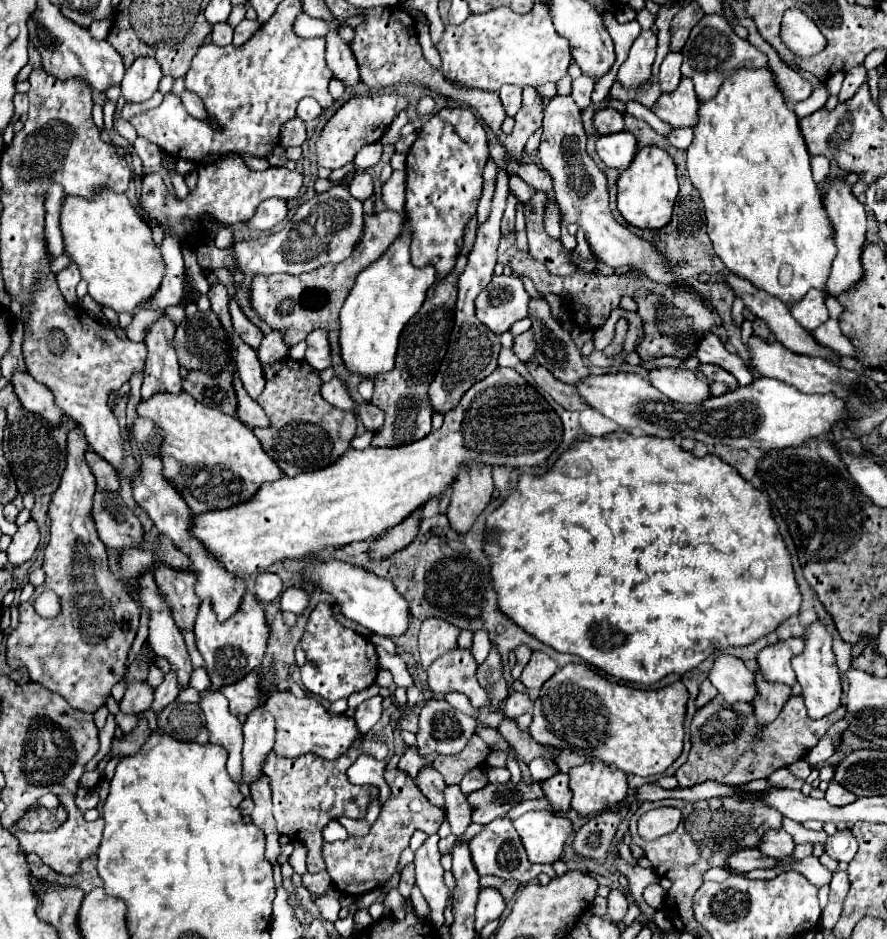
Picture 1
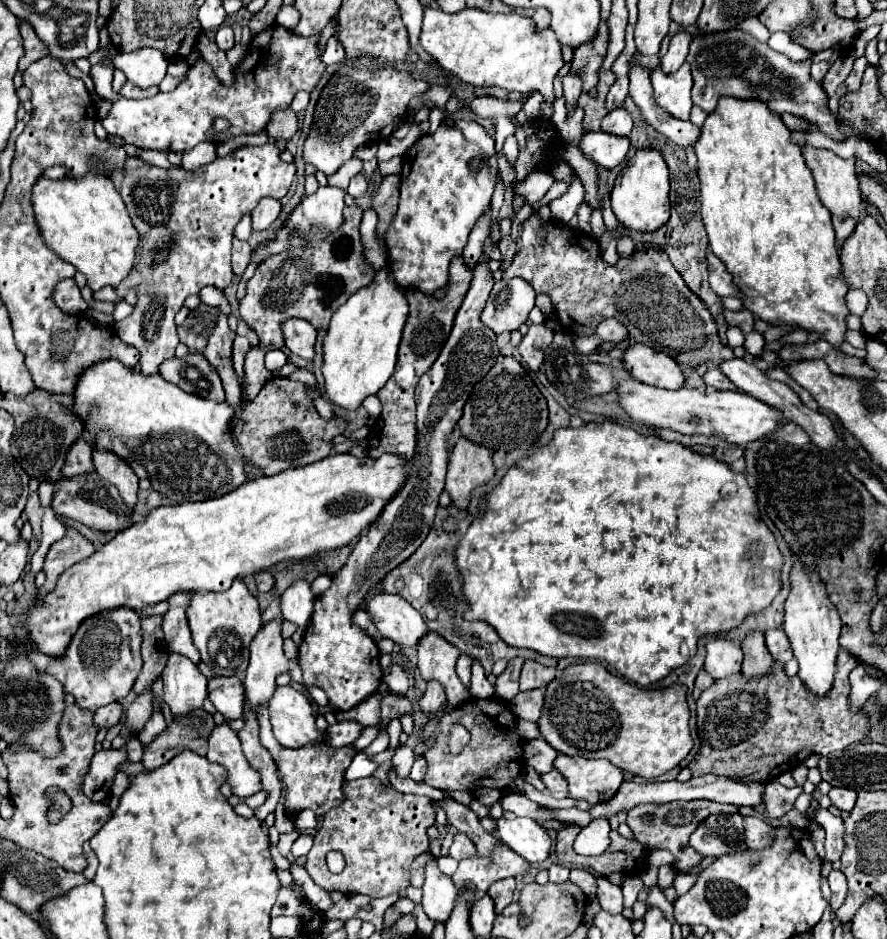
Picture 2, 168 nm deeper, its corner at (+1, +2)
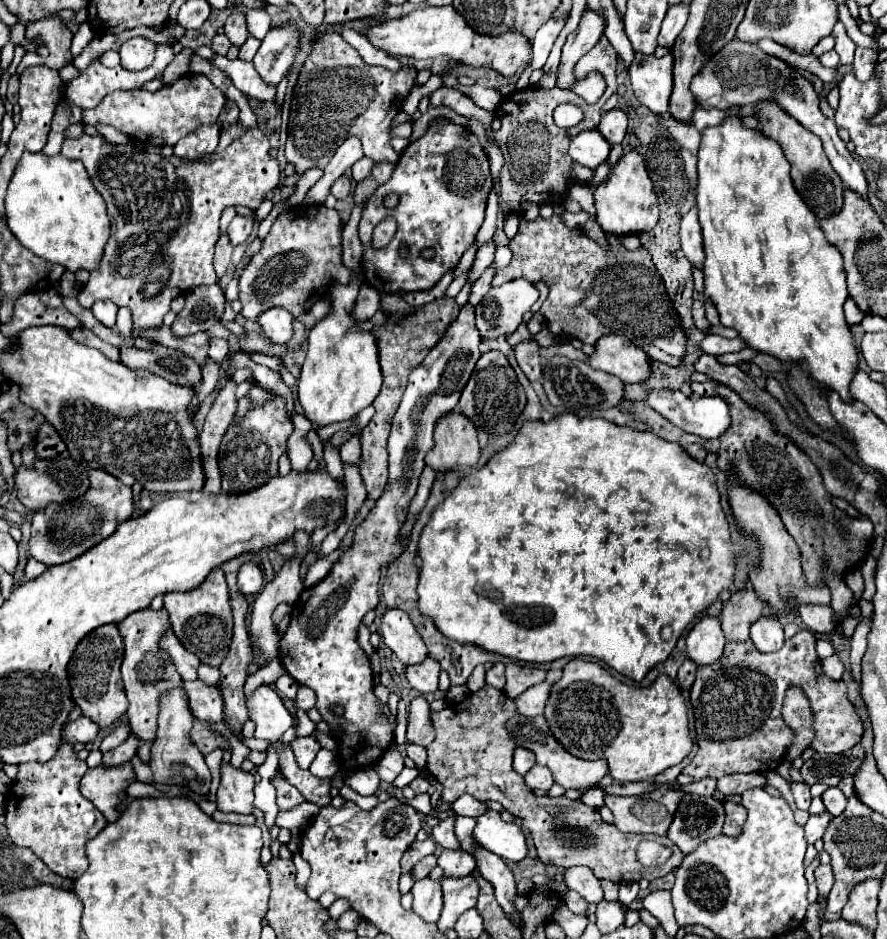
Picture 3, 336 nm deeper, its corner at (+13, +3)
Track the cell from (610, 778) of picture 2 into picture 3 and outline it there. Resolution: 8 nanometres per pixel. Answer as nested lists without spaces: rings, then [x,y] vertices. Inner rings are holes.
[[[515,715],[507,721],[507,731],[509,731],[509,737],[515,741],[515,745],[533,751],[537,757],[537,763],[547,765],[553,773],[555,783],[563,785],[565,789],[573,789],[573,787],[589,789],[589,787],[597,785],[607,775],[607,763],[603,759],[601,761],[585,761],[585,759],[579,759],[579,757],[567,753],[565,747],[551,735],[551,729],[547,727],[547,721],[543,719],[543,715],[539,715],[539,717]]]

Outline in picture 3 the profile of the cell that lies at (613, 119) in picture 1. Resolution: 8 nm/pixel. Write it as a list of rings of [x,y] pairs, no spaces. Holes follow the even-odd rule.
[[[611,109],[609,113],[603,115],[601,125],[597,129],[611,145],[621,143],[627,131],[627,115],[621,109]]]

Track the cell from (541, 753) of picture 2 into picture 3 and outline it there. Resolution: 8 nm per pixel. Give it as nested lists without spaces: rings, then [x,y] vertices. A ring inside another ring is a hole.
[[[517,747],[515,749],[515,757],[513,757],[513,769],[519,773],[519,775],[525,775],[531,767],[535,765],[535,755],[523,747]]]

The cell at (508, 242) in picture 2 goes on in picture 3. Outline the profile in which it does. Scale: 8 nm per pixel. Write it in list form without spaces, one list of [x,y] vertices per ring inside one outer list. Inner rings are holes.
[[[493,265],[471,285],[471,295],[469,295],[469,305],[471,307],[475,307],[481,299],[483,299],[483,295],[491,289],[491,279],[493,279],[493,275],[495,275],[495,269],[493,269]]]

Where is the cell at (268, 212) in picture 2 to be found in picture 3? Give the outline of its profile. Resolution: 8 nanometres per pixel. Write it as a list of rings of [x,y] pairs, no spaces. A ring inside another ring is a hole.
[[[237,215],[227,227],[227,235],[229,235],[231,245],[235,247],[239,243],[245,243],[249,239],[249,235],[251,235],[251,229],[253,229],[253,219]]]

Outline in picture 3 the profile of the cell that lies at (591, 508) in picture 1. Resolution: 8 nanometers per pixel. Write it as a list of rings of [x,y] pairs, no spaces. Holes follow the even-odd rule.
[[[561,413],[547,423],[525,421],[513,443],[491,455],[485,467],[465,475],[443,503],[433,509],[419,537],[419,557],[419,611],[431,617],[447,639],[527,663],[551,663],[577,655],[597,657],[633,681],[641,681],[651,667],[669,657],[683,629],[717,599],[721,589],[733,585],[735,575],[733,543],[719,505],[717,479],[705,463],[691,459],[679,443],[669,443],[651,431],[621,427],[605,419],[579,419],[571,413]]]

